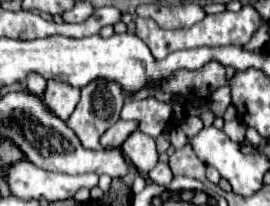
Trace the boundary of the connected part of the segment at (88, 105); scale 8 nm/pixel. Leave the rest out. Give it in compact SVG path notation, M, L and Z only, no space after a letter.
M94 79L80 89L80 101L66 121L66 125L78 135L86 149L100 149L100 135L120 119L120 109L124 105L122 87L106 79Z

